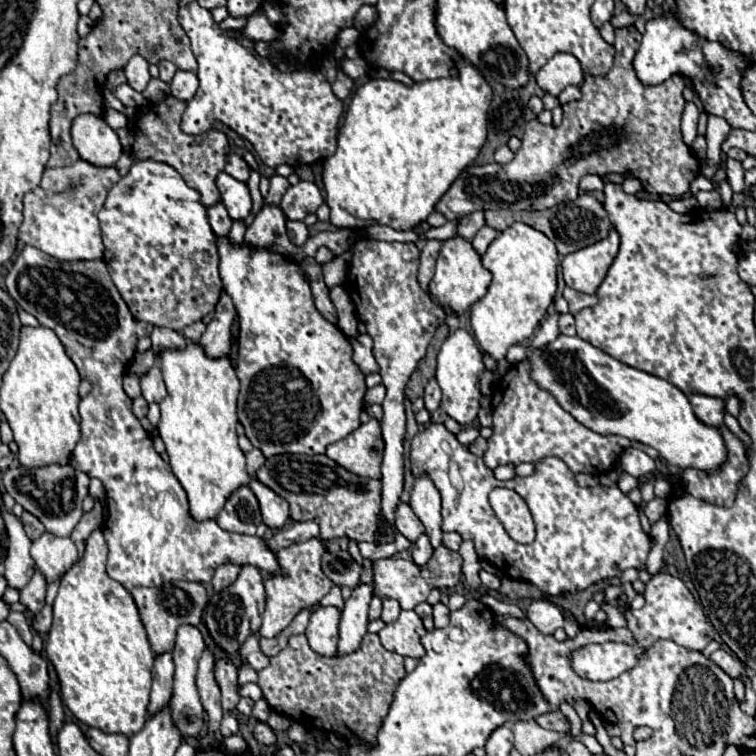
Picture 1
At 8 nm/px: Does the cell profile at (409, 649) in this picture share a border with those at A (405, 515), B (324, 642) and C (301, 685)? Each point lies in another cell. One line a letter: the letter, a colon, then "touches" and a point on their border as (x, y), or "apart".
A: apart
B: apart
C: touches (385, 648)

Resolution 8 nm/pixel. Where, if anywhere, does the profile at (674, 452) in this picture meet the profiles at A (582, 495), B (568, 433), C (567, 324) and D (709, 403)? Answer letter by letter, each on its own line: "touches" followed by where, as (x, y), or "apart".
A: apart
B: touches (568, 411)
C: touches (567, 335)
D: touches (698, 417)

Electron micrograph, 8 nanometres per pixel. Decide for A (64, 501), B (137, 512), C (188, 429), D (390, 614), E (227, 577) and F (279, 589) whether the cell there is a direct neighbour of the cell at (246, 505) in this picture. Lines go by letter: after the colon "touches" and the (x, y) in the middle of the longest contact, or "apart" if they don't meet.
A: apart
B: touches (232, 531)
C: touches (228, 498)
D: apart
E: apart
F: apart

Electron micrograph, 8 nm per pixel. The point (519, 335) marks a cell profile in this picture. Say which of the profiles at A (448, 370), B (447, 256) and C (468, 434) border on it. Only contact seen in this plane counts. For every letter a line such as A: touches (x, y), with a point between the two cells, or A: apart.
A: touches (477, 344)
B: touches (489, 283)
C: apart

